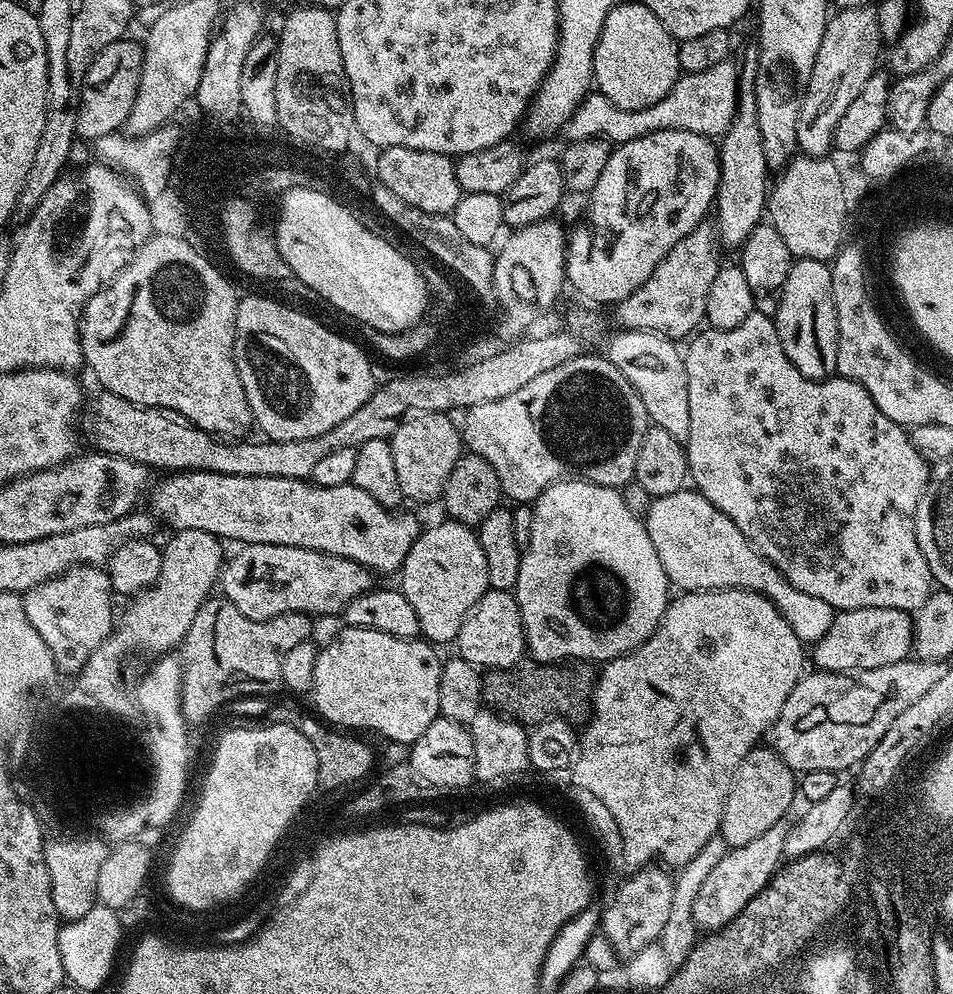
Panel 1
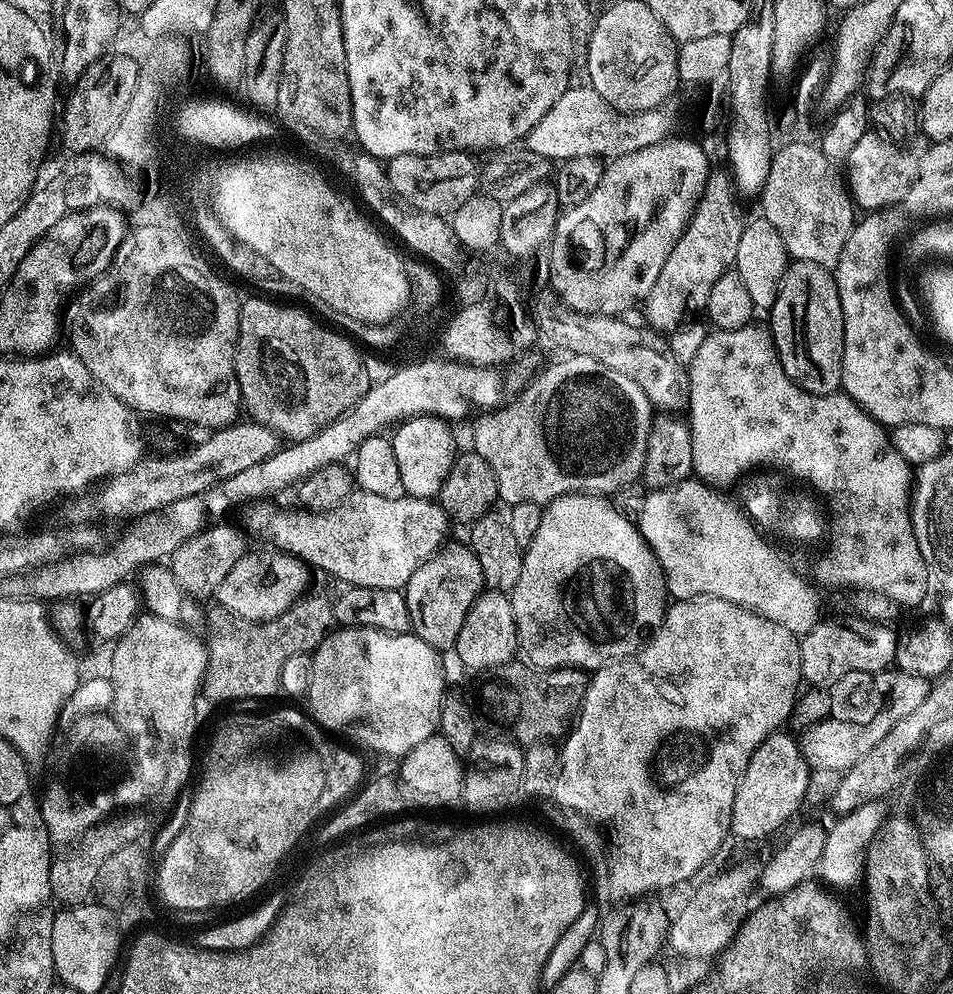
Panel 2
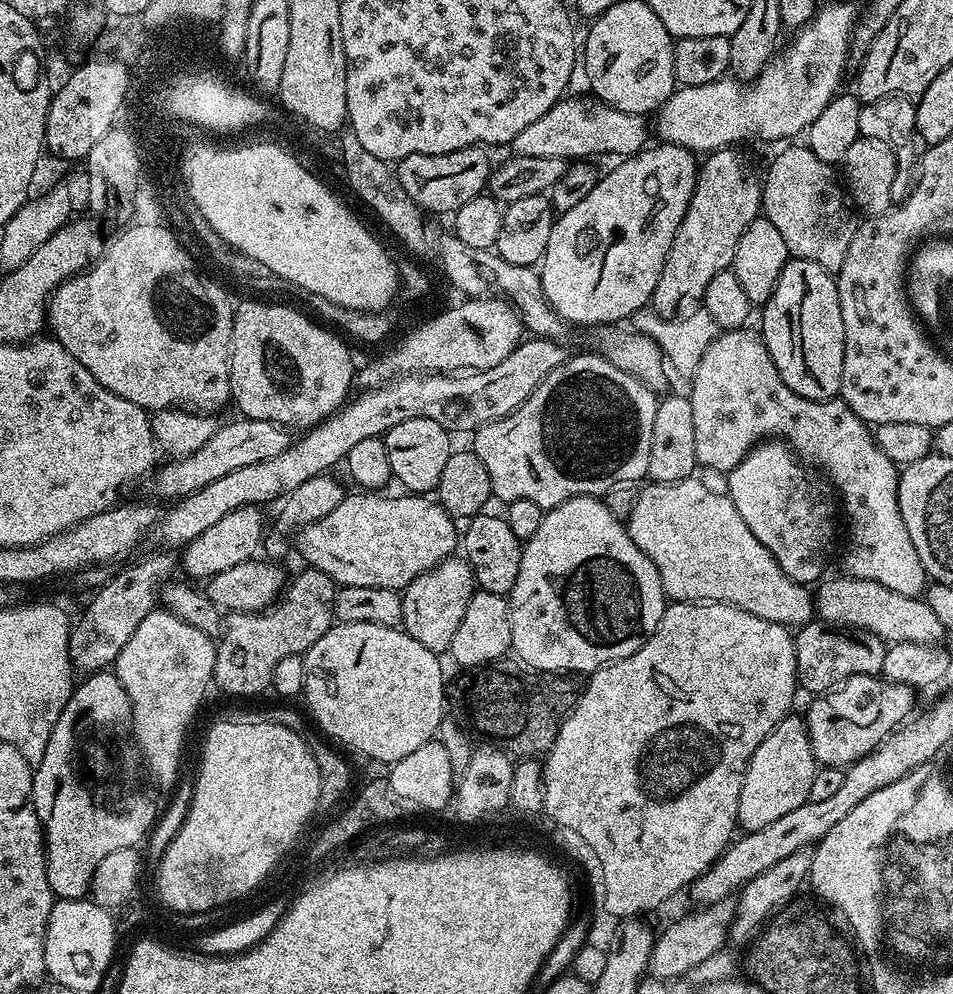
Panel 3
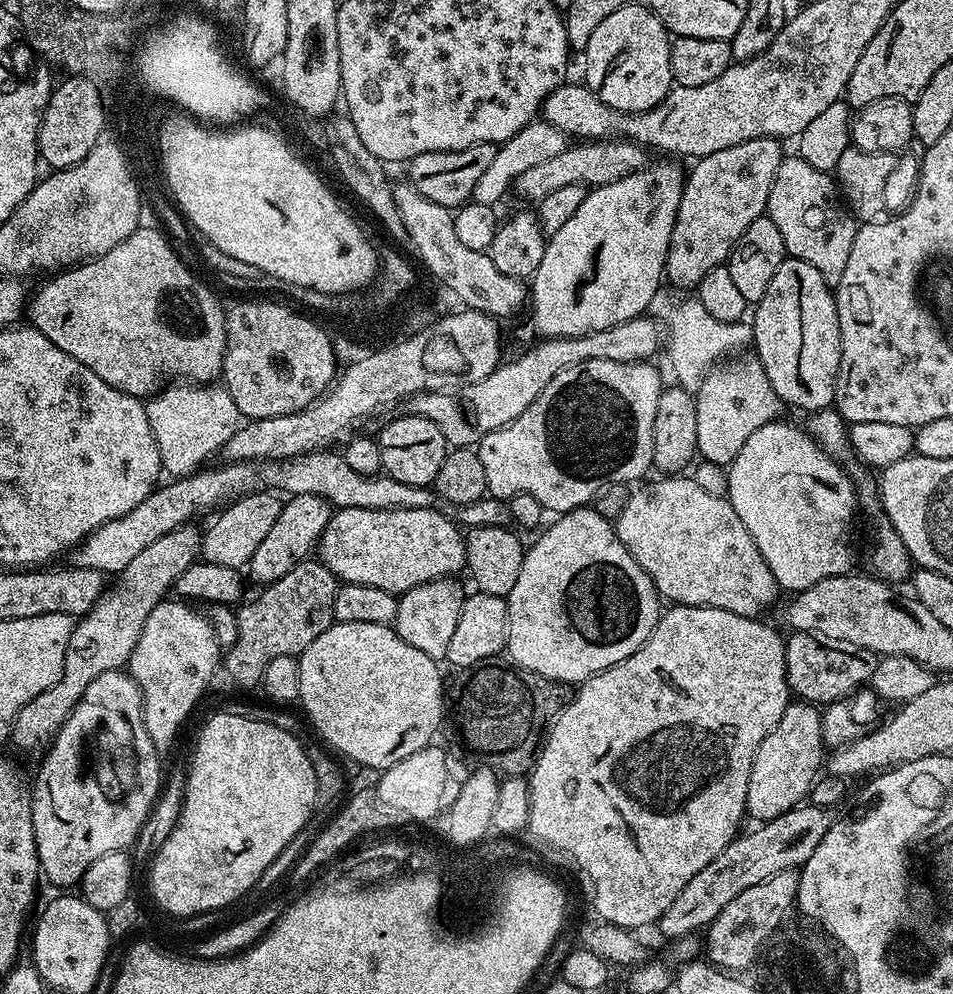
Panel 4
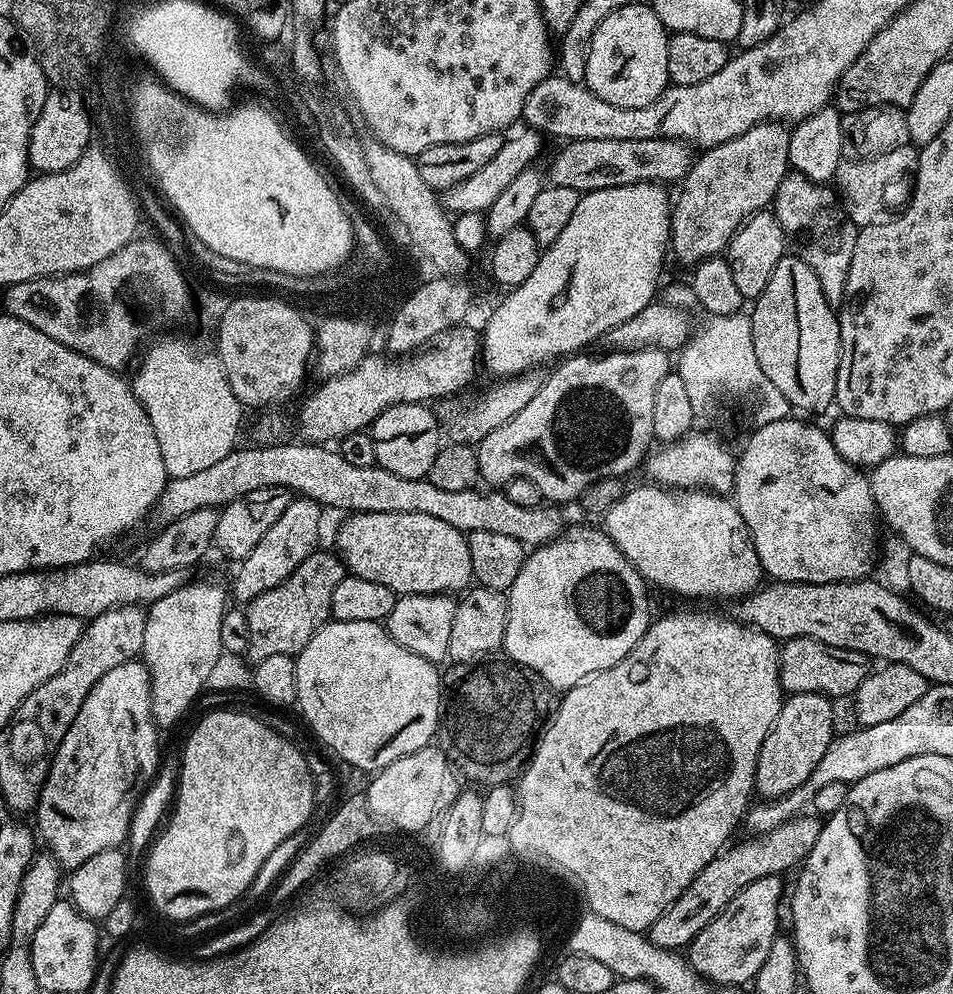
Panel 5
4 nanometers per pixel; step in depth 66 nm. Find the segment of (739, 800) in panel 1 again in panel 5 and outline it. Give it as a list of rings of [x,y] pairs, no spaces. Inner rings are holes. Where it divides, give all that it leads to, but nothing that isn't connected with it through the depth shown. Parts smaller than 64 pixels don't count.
[[[791,694],[781,703],[778,718],[762,742],[756,763],[755,791],[764,800],[777,800],[779,796],[798,790],[814,774],[814,766],[822,762],[826,746],[830,746],[833,701],[823,694]]]

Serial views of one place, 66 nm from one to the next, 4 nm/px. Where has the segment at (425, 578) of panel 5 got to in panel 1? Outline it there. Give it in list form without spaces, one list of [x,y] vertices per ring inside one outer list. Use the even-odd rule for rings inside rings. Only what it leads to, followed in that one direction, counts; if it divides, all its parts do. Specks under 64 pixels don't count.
[[[177,471],[164,476],[160,485],[153,487],[151,515],[161,525],[169,524],[169,529],[206,530],[221,541],[237,540],[237,545],[273,544],[274,546],[298,546],[338,558],[350,558],[362,566],[371,568],[373,573],[399,573],[404,567],[404,560],[422,533],[422,526],[405,510],[383,508],[366,490],[357,484],[347,483],[342,486],[323,488],[307,479],[295,480],[286,477],[238,477],[226,474]]]

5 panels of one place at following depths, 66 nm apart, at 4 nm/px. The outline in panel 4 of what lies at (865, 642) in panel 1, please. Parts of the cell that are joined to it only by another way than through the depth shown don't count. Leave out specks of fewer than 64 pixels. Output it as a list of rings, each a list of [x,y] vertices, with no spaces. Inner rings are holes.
[[[793,631],[791,635],[787,637],[784,649],[788,686],[793,697],[817,706],[827,706],[851,696],[871,681],[878,659],[875,652],[837,640],[823,641],[810,632]]]

